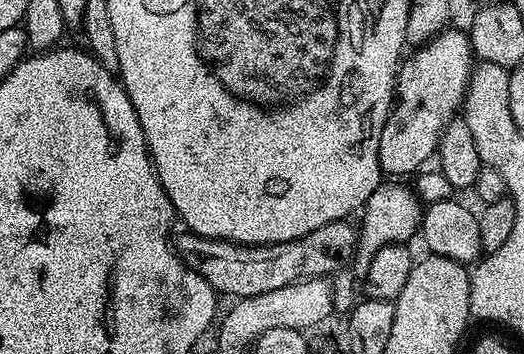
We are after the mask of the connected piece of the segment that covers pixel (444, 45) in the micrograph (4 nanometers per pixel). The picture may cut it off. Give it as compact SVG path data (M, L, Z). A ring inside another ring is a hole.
M454 26L435 34L425 44L415 47L414 53L403 59L396 81L396 99L390 109L384 130L380 134L380 166L390 178L402 178L417 173L438 151L440 138L446 133L446 127L463 111L466 102L466 88L470 85L470 76L474 72L476 57L470 47L470 37L465 31L457 32Z

